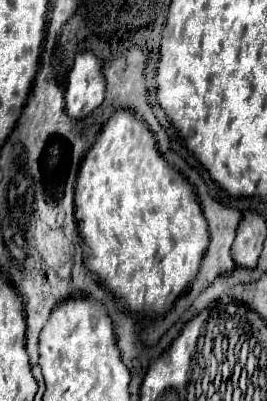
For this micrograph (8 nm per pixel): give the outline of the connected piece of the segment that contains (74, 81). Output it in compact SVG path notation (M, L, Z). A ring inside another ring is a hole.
M79 51L65 89L67 113L71 117L83 119L101 105L103 93L105 75L101 69L101 61L93 55L93 51Z

